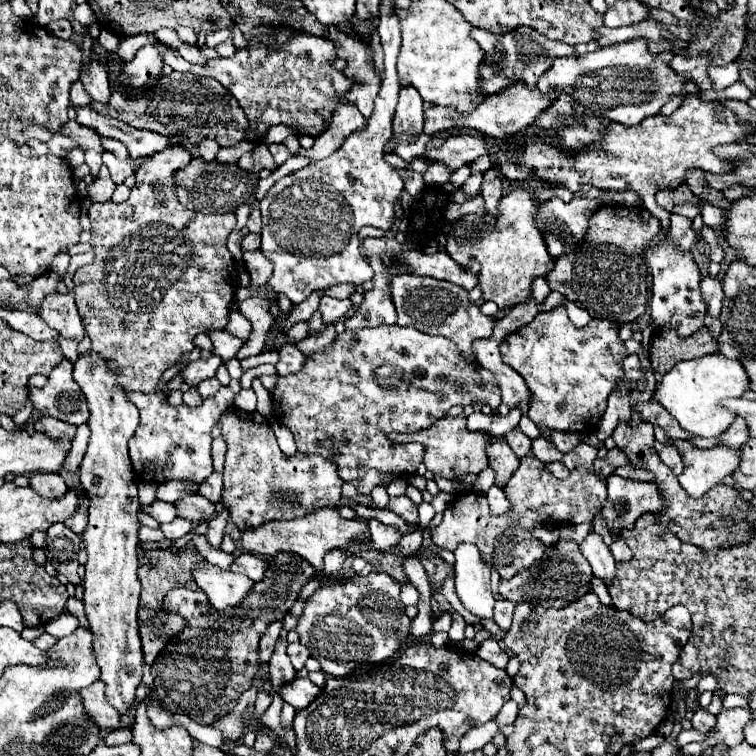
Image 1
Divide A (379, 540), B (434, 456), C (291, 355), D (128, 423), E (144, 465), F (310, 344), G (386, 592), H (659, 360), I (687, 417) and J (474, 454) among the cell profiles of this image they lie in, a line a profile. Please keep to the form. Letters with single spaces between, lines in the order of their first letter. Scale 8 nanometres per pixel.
A
B J
C
D
E
F
G
H
I

